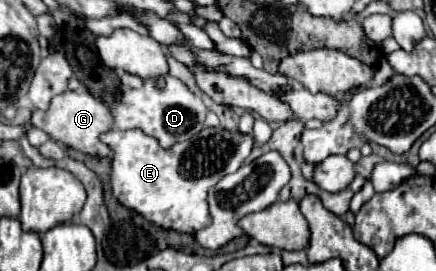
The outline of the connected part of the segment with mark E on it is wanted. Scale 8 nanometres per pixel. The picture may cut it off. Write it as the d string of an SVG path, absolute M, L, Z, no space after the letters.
M204 128L196 138L178 142L176 146L162 148L156 138L146 136L142 130L110 130L100 136L104 144L108 144L114 152L112 158L112 194L118 198L120 204L126 208L136 210L142 214L146 220L166 228L166 230L176 230L176 232L188 232L194 234L206 226L210 226L210 210L208 210L208 188L212 188L222 176L236 172L248 154L252 152L254 138L252 134L242 134L242 132L230 132L226 128Z

